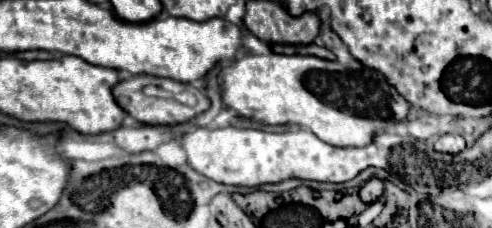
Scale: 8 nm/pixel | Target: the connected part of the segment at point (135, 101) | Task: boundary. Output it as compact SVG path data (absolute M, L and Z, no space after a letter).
M138 76L138 78L130 78L130 80L120 80L120 82L114 86L114 98L116 98L116 102L118 102L130 116L134 116L136 120L140 120L140 122L144 122L144 124L150 124L150 126L156 126L156 124L182 124L182 122L188 122L188 120L192 120L194 116L198 116L198 114L202 114L202 112L206 112L206 110L210 108L208 96L204 96L204 94L202 94L200 90L196 90L194 86L190 86L190 88L192 88L192 92L196 94L198 102L196 102L196 106L190 108L190 106L180 104L180 102L172 100L172 98L154 98L154 96L146 96L146 94L142 92L142 88L148 86L148 84L162 86L162 88L176 86L176 82L172 82L172 80L154 78L154 76Z

